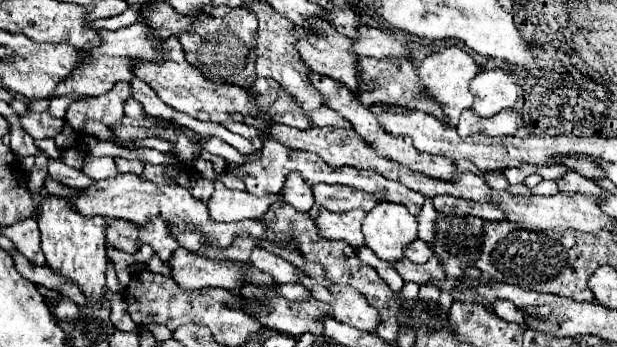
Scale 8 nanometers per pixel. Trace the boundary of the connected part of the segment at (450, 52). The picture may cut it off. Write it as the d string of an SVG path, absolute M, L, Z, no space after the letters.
M452 45L452 47L446 47L442 51L436 51L436 53L432 53L430 57L426 57L420 63L420 67L418 67L420 81L428 89L428 93L434 95L442 103L442 109L448 115L448 125L456 125L458 115L464 109L470 109L472 107L474 95L470 91L470 81L480 71L482 71L482 67L472 59L472 55L468 51L464 51L462 47L458 47L458 45Z

